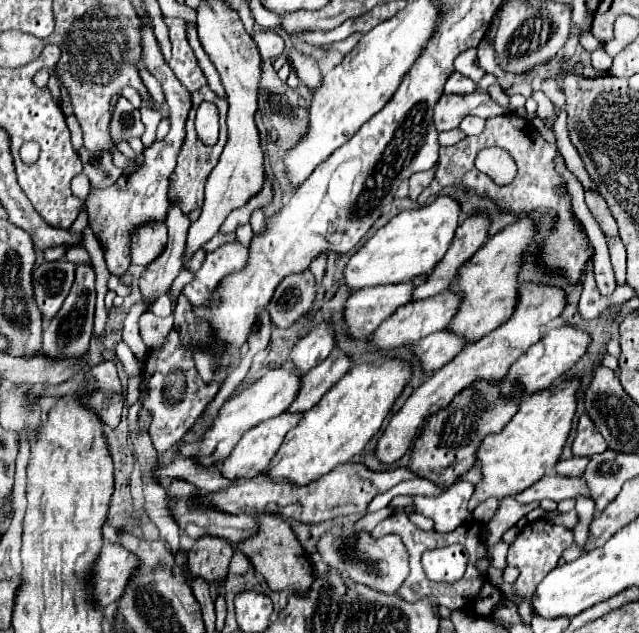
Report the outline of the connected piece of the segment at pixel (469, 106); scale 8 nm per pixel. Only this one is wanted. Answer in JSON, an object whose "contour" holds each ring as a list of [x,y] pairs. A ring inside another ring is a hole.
{"contour":[[[474,91],[470,95],[442,95],[434,109],[434,123],[438,131],[448,131],[456,129],[466,115],[488,119],[504,113],[508,113],[508,109],[494,103],[484,91]]]}

